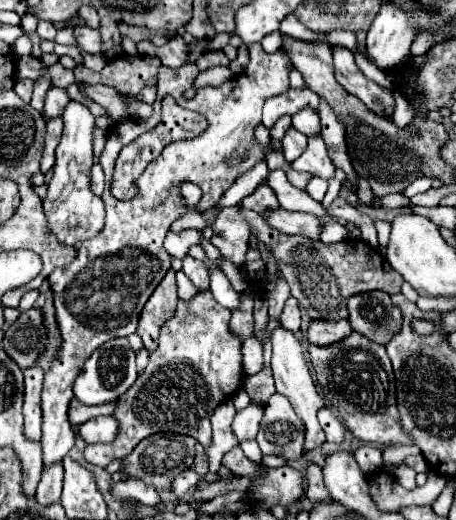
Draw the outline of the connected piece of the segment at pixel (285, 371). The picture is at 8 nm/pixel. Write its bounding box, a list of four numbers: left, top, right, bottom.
[270,327,326,451]

